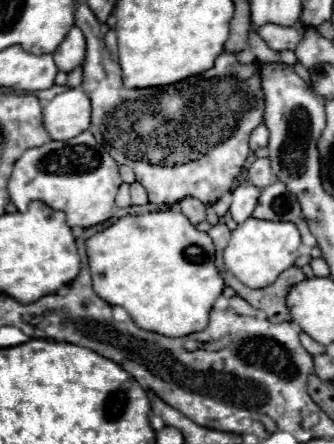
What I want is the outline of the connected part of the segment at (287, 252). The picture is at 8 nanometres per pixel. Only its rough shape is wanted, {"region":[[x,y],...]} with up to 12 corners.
{"region":[[248,218],[224,266],[248,288],[272,284],[298,258],[292,222]]}

